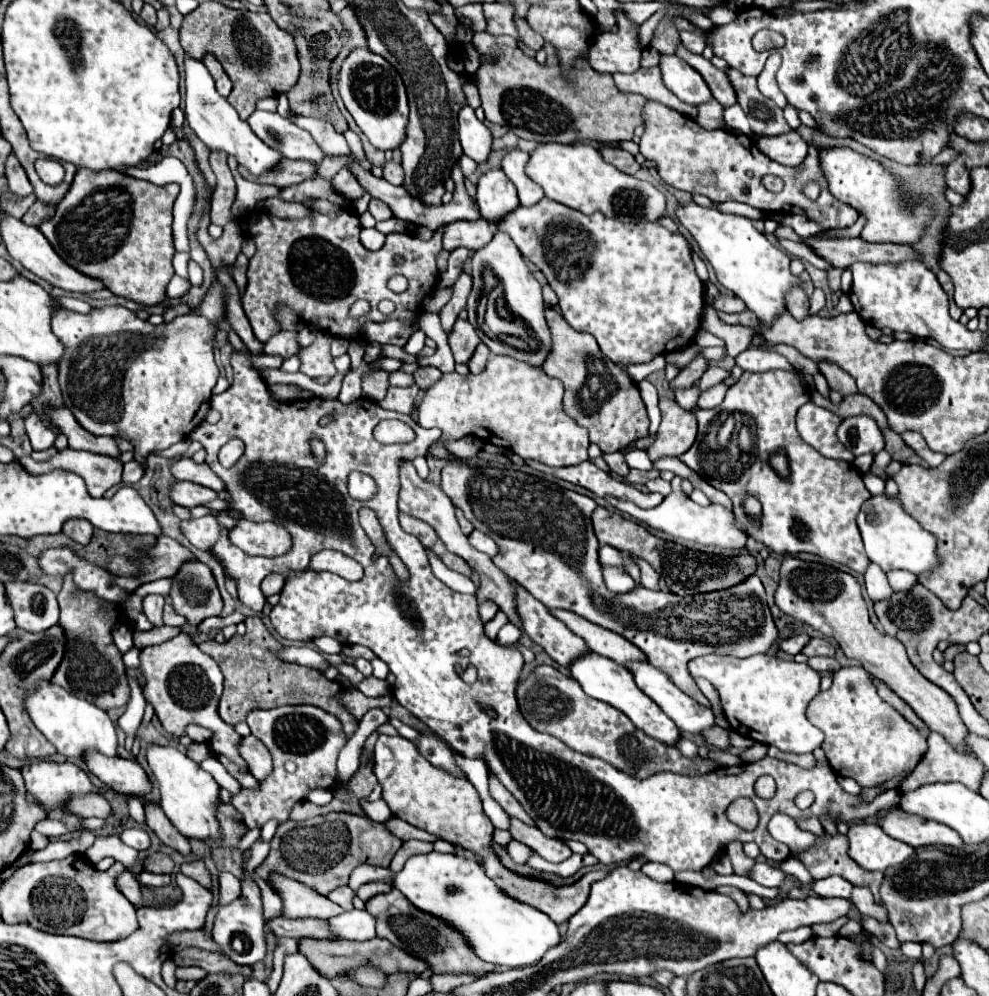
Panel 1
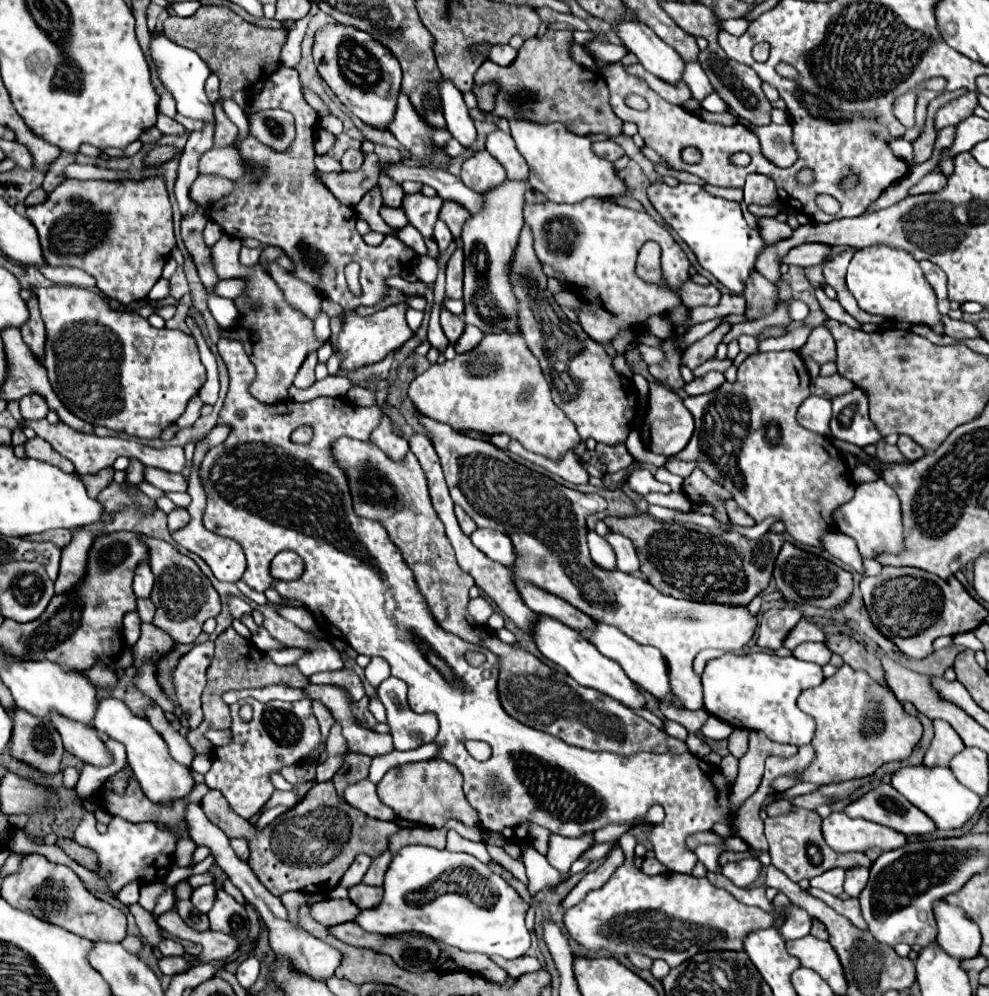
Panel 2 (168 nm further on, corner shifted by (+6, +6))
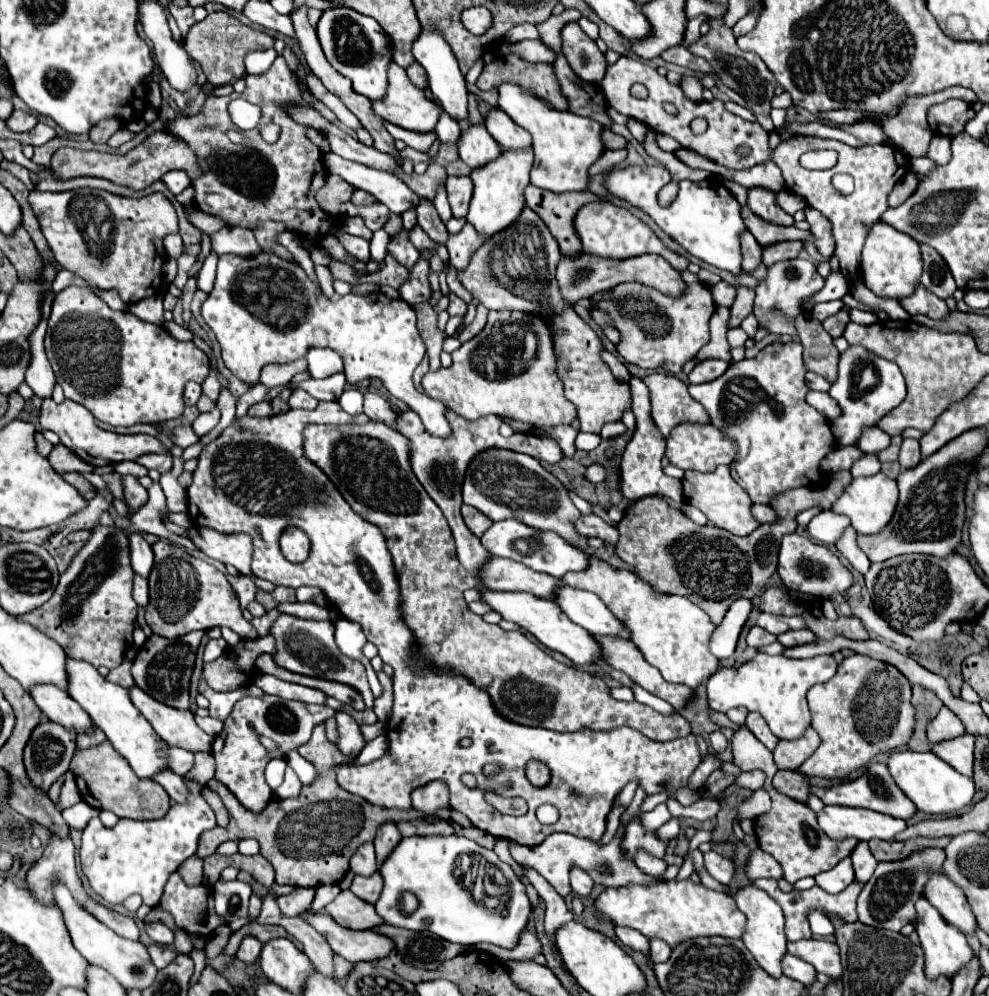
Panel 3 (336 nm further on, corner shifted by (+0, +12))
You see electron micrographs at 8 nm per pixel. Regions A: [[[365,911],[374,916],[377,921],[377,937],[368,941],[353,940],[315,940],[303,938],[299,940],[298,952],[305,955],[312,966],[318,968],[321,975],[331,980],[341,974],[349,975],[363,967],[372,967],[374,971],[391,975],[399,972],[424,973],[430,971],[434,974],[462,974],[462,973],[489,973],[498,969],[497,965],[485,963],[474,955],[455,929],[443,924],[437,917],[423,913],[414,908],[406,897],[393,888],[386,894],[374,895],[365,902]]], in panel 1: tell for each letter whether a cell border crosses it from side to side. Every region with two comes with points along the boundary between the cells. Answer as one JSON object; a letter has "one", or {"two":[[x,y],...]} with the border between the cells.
{"A":{"two":[[377,936],[386,938],[407,952],[426,960],[431,969]]}}

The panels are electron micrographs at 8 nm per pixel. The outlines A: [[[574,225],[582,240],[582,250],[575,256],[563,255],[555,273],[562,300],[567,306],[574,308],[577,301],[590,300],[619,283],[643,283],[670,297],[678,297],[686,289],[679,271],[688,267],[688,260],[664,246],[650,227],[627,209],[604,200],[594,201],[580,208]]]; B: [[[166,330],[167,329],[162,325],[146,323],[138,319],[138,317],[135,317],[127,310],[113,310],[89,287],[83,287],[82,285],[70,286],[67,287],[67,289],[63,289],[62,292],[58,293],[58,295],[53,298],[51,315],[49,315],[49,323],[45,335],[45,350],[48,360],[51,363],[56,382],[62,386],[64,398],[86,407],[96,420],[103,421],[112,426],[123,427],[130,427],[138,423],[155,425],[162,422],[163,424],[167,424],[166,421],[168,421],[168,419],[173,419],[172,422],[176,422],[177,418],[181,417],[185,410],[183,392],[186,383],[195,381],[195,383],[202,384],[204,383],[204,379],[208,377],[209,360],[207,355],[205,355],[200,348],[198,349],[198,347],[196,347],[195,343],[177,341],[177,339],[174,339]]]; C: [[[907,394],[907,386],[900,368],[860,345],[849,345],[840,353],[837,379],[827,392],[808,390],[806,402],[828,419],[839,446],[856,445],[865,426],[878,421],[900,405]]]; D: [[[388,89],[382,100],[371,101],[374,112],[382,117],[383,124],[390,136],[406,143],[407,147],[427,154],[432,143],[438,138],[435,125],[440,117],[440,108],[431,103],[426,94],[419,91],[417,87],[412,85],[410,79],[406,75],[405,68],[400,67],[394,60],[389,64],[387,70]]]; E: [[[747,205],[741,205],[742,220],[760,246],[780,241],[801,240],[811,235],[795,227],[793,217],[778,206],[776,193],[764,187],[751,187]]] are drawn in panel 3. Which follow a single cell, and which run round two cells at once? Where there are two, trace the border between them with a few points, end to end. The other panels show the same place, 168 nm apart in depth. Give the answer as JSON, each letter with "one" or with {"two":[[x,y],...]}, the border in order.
{"A":{"two":[[580,250],[611,259],[624,259],[637,254],[657,253],[679,270]]},"B":"one","C":{"two":[[827,392],[840,410],[838,415],[830,422]]},"D":{"two":[[383,120],[385,119],[410,130],[434,130]]},"E":{"two":[[746,206],[771,223],[793,224]]}}

